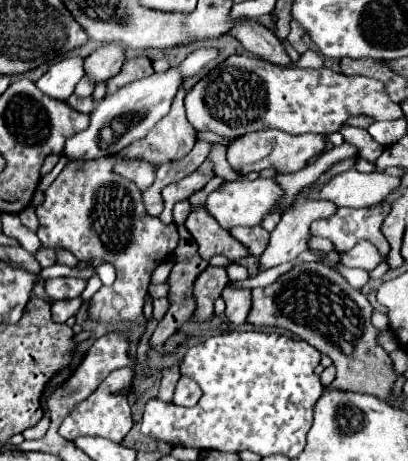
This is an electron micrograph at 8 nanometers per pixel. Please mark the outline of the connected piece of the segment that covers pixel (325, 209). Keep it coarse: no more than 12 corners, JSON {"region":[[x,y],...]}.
{"region":[[298,195],[272,231],[260,271],[308,249],[310,223],[338,205]]}

